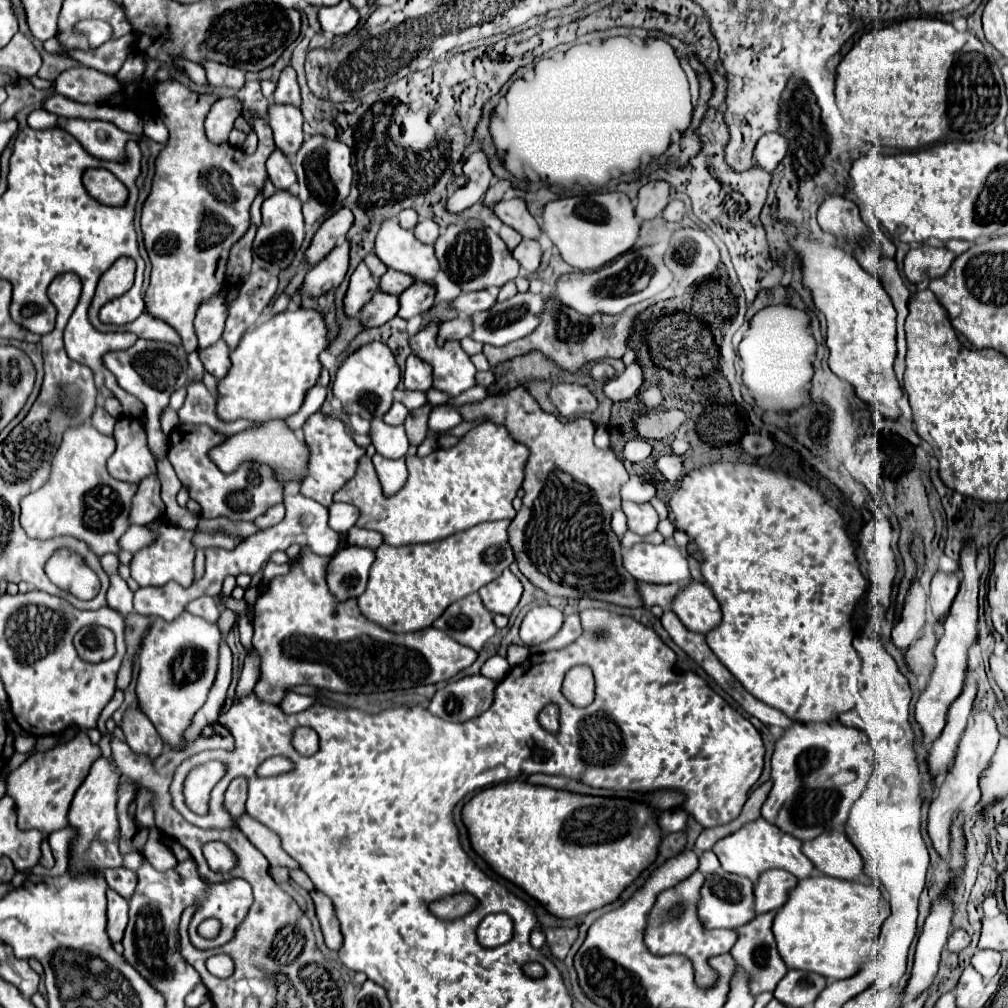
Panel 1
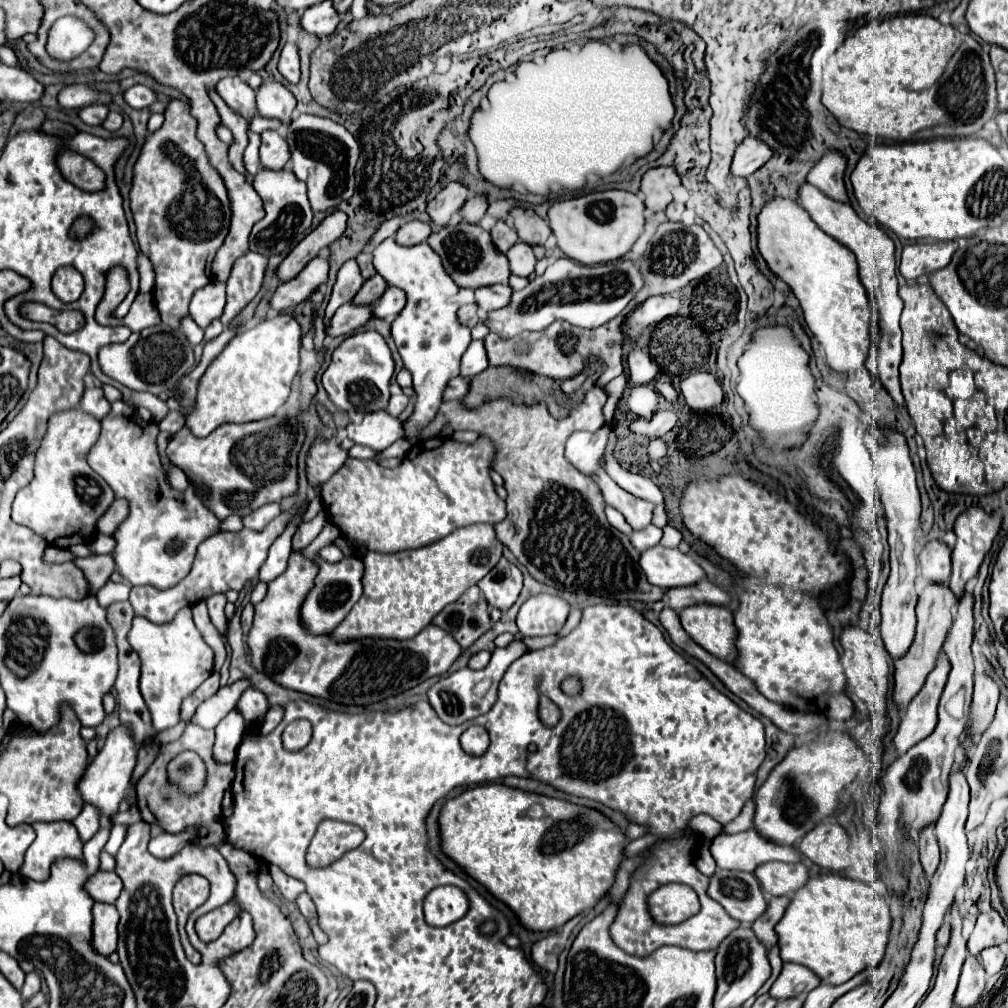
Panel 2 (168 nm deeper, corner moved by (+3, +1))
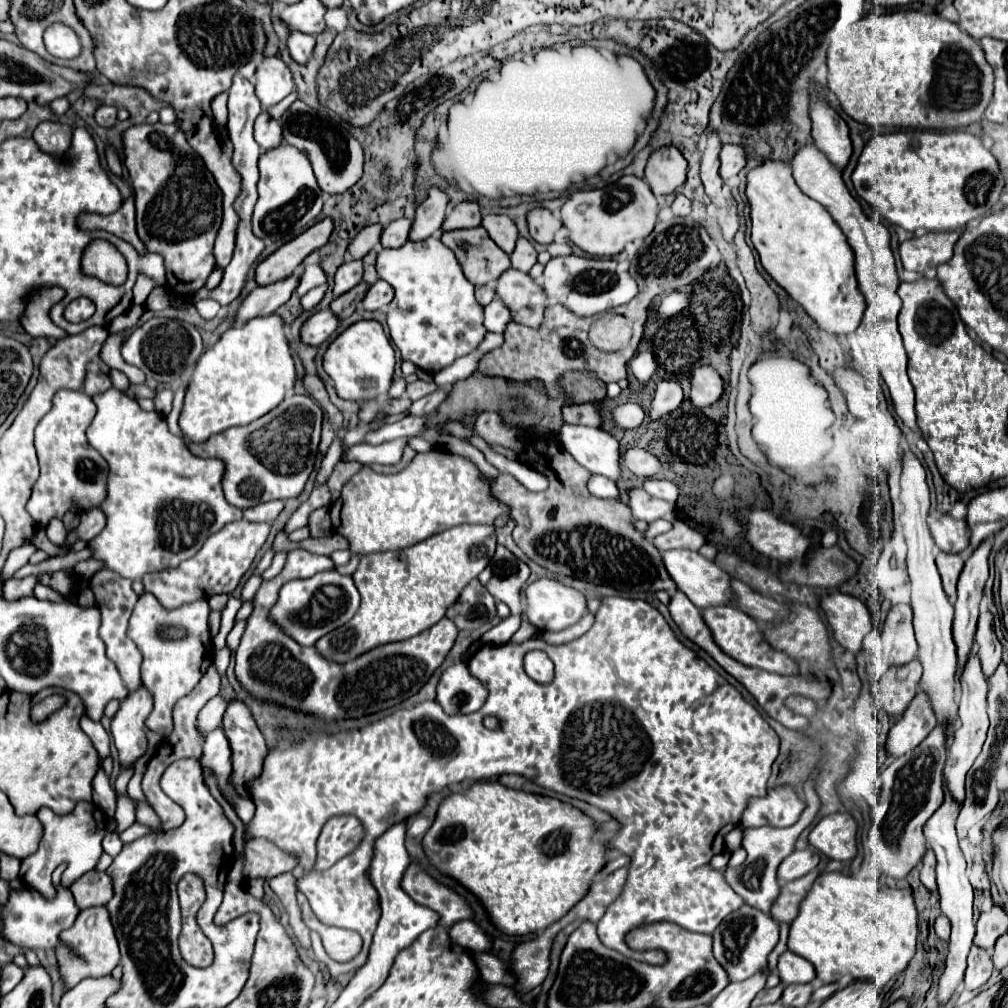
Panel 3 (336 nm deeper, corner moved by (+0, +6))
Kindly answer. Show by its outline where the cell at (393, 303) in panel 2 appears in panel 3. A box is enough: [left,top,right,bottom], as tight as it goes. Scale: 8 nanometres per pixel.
[362,281,392,311]

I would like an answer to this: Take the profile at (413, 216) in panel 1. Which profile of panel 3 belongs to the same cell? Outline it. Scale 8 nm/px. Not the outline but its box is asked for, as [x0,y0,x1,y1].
[348,225,380,259]

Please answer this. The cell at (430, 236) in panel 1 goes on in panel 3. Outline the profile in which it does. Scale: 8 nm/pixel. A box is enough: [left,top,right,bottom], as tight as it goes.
[380,219,412,247]

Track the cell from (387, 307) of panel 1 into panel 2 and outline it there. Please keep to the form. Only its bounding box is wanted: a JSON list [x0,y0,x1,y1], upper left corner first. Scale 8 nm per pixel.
[327,302,373,336]

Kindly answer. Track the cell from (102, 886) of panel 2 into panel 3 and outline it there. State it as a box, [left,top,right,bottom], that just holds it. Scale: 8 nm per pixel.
[70,871,112,909]

